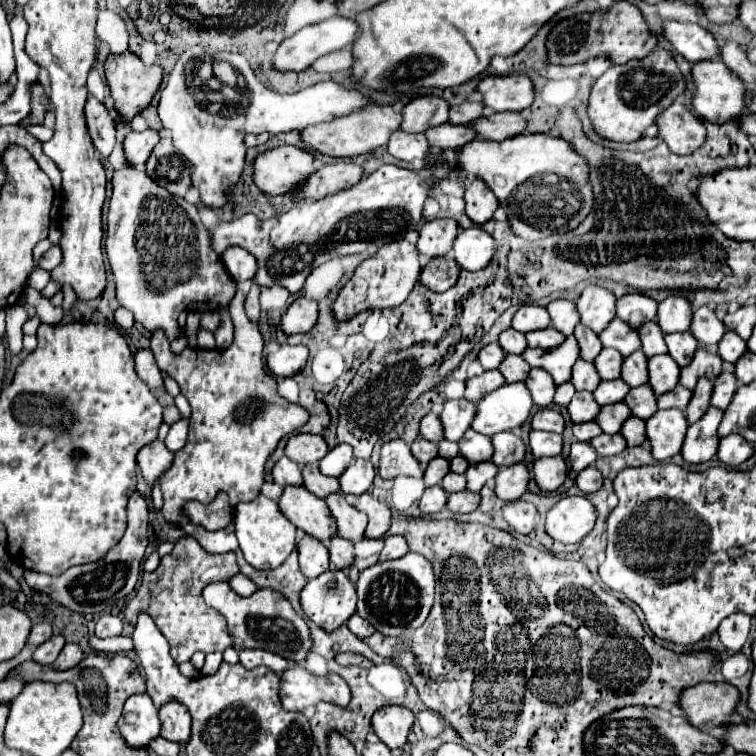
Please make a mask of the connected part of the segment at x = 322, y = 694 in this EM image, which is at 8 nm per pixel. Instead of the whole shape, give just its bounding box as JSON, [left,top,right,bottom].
[281,663,351,711]

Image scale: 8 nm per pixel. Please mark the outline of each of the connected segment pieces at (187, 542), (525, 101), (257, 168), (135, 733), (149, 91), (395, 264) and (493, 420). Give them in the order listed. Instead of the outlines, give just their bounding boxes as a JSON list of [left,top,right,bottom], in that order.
[[127,537,239,663],[477,75,533,111],[253,147,313,195],[117,693,159,747],[105,51,163,123],[331,239,421,323],[471,383,533,435]]

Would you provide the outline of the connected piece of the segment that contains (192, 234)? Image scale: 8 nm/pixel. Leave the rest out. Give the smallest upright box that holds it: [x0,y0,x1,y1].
[107,163,237,349]

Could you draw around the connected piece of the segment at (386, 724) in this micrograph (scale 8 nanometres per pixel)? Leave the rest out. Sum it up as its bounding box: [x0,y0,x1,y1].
[371,705,415,749]

